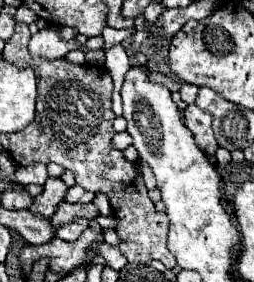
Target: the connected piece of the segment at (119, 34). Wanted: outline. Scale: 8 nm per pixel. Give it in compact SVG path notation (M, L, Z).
M106 27L104 31L102 31L102 37L104 37L104 41L106 41L106 47L104 49L108 49L108 47L112 47L112 45L116 45L116 43L122 43L126 37L132 37L134 35L134 29L136 27L130 27L130 29L112 29L112 27Z

